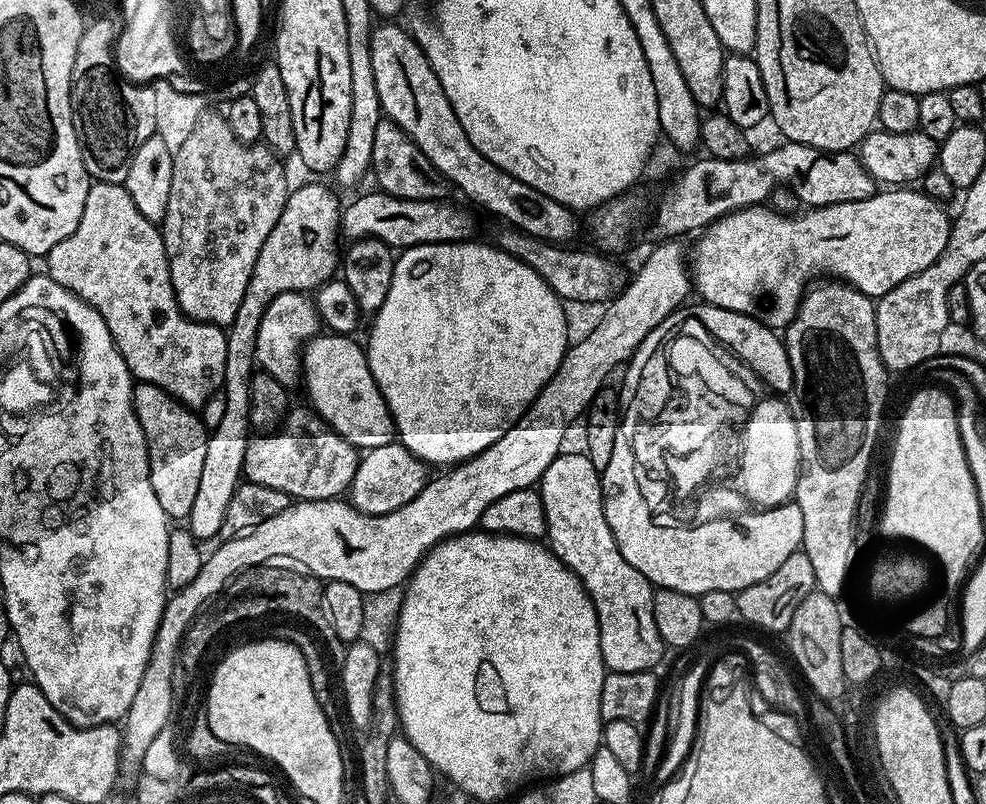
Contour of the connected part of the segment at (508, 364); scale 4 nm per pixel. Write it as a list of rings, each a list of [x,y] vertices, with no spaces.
[[[457,242],[454,244],[419,244],[413,248],[405,248],[395,257],[393,278],[390,288],[386,293],[382,306],[371,317],[372,333],[366,343],[366,363],[374,374],[374,382],[378,382],[378,390],[390,410],[392,420],[396,423],[396,436],[399,443],[410,450],[417,458],[429,466],[455,466],[464,461],[482,454],[510,426],[514,426],[526,414],[526,410],[538,398],[538,394],[550,382],[550,378],[558,370],[565,352],[568,351],[566,314],[563,313],[564,305],[560,297],[550,290],[550,286],[538,273],[526,266],[516,256],[511,256],[499,246],[491,248],[488,244],[477,242]]]

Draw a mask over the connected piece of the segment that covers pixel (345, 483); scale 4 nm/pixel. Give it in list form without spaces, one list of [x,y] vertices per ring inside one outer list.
[[[307,407],[294,408],[271,434],[256,434],[249,439],[243,479],[249,484],[274,486],[274,490],[282,490],[293,501],[343,497],[352,485],[361,453],[353,444],[346,442],[346,438],[339,436],[321,416]]]

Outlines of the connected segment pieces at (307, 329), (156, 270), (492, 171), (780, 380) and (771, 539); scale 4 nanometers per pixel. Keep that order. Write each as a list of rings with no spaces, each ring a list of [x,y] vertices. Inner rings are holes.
[[[290,292],[278,294],[265,307],[261,326],[258,328],[255,363],[263,371],[292,390],[302,380],[302,353],[304,345],[321,331],[322,321],[316,313],[315,303],[305,293]]]
[[[89,183],[86,206],[82,206],[82,218],[74,234],[50,249],[46,263],[46,274],[51,280],[102,314],[126,366],[137,381],[166,390],[175,400],[193,410],[203,409],[206,401],[221,391],[226,369],[225,329],[218,324],[189,320],[180,311],[170,282],[170,266],[161,229],[153,221],[142,218],[138,206],[134,206],[134,198],[130,198],[123,184]]]
[[[396,22],[377,23],[372,29],[370,38],[370,59],[374,65],[374,82],[378,85],[381,113],[387,119],[393,120],[412,139],[414,146],[418,146],[418,150],[422,150],[422,154],[430,158],[436,171],[455,191],[457,188],[466,199],[473,200],[478,207],[485,208],[488,212],[493,212],[498,219],[505,220],[508,223],[505,225],[511,226],[515,231],[524,232],[527,236],[557,246],[568,246],[575,241],[572,239],[582,232],[582,220],[576,217],[579,215],[573,209],[554,202],[554,198],[534,190],[534,186],[526,186],[526,182],[494,166],[494,162],[490,162],[490,158],[483,156],[472,145],[470,138],[466,138],[466,130],[462,130],[462,122],[458,122],[458,114],[454,114],[454,106],[450,106],[450,98],[446,98],[446,90],[442,90],[442,82],[438,82],[438,74],[434,74],[428,55],[421,50],[420,43],[409,29],[407,32],[406,29],[399,28]]]
[[[689,303],[687,306],[677,308],[659,326],[654,330],[650,330],[650,334],[641,342],[639,350],[632,355],[631,360],[626,365],[628,373],[624,376],[624,388],[622,387],[620,392],[622,404],[630,400],[632,410],[636,410],[640,414],[654,412],[654,402],[652,402],[652,406],[646,402],[648,398],[650,400],[656,398],[656,394],[650,394],[650,392],[666,392],[668,382],[670,382],[670,374],[664,370],[666,352],[662,348],[662,342],[664,342],[670,328],[676,328],[684,318],[692,318],[692,316],[698,316],[700,320],[704,320],[704,324],[718,338],[728,342],[738,354],[742,354],[748,362],[752,362],[752,366],[764,376],[764,390],[771,390],[776,394],[784,394],[782,392],[785,392],[785,394],[791,393],[792,367],[788,361],[788,351],[784,349],[783,339],[773,329],[762,323],[761,320],[755,320],[753,316],[738,314],[734,310],[722,310],[713,304],[695,303]],[[644,392],[648,392],[648,394],[644,394]]]
[[[615,437],[610,466],[606,466],[600,478],[604,517],[614,534],[614,542],[618,542],[618,550],[622,550],[622,558],[626,558],[626,562],[630,562],[630,566],[634,566],[634,570],[642,573],[656,588],[682,590],[697,598],[710,590],[726,590],[735,594],[746,586],[754,586],[754,582],[762,582],[762,578],[770,578],[770,574],[774,574],[774,570],[778,570],[778,566],[782,566],[790,554],[801,551],[804,543],[802,510],[796,503],[787,502],[776,508],[764,508],[764,516],[745,517],[737,522],[719,521],[716,525],[708,524],[702,528],[687,528],[684,518],[672,516],[668,512],[681,510],[672,508],[674,472],[692,451],[676,447],[670,454],[670,470],[650,468],[640,476],[642,484],[638,484],[634,476],[634,458],[624,450],[628,450],[626,444]]]

